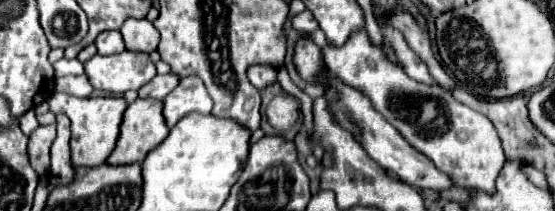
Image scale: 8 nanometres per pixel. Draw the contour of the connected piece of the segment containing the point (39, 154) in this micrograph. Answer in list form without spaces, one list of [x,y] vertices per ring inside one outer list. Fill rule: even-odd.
[[[56,124],[38,126],[38,128],[32,132],[32,136],[30,136],[28,154],[30,154],[32,168],[34,168],[40,176],[48,176],[50,146],[52,146],[54,138],[56,138]]]

